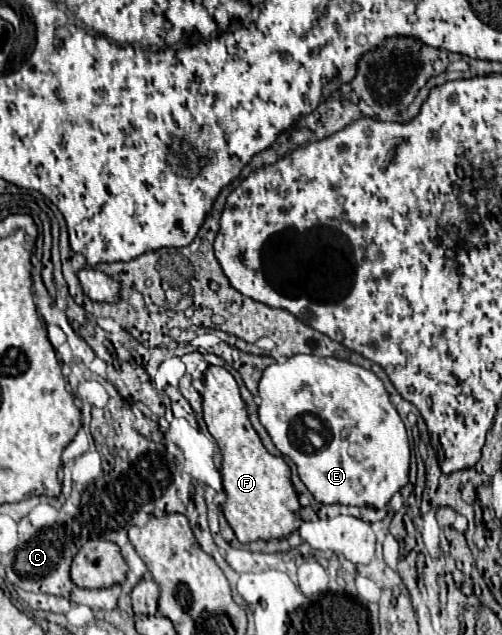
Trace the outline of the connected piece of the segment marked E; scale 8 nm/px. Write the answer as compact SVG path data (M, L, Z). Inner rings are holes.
M295 354L285 362L273 362L259 380L259 420L273 444L289 456L307 490L321 504L349 504L383 508L409 478L409 440L405 426L393 408L383 382L361 366L339 358Z

